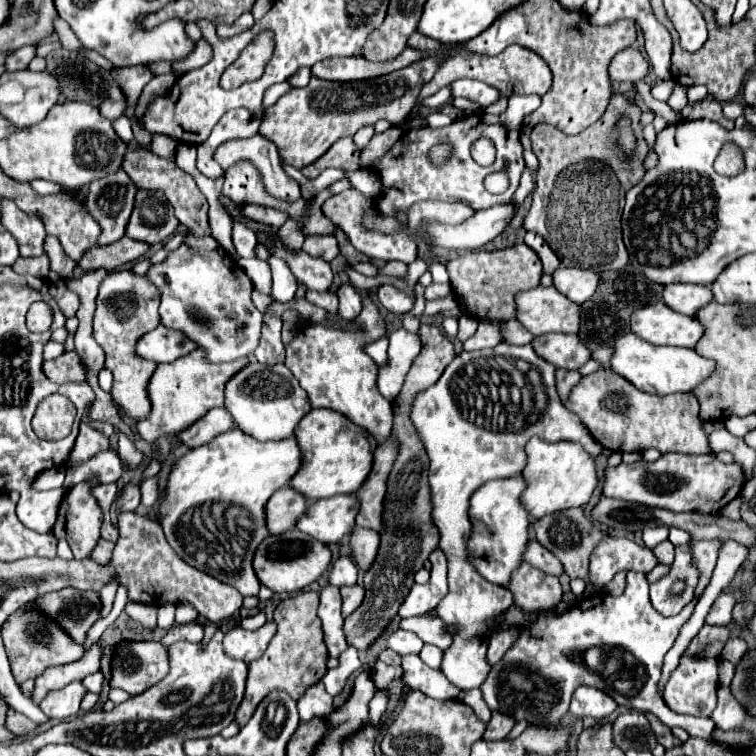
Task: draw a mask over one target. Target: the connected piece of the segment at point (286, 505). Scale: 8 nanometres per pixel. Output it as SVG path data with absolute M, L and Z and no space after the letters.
M288 486L274 492L266 502L266 526L270 528L270 534L282 534L294 528L306 506L306 498Z

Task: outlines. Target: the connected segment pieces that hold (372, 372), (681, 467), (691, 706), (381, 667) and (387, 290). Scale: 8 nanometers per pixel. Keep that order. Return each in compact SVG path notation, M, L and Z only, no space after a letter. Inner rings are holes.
M370 298L362 300L362 306L364 308L354 322L362 324L366 332L350 334L342 330L308 324L286 346L284 364L298 378L300 386L306 390L312 408L336 410L346 418L350 418L360 428L364 428L368 434L372 434L378 444L384 444L392 428L392 404L376 388L376 376L378 376L376 362L362 352L364 344L384 336L384 322Z
M662 454L658 462L638 460L634 464L622 462L618 466L608 466L604 472L602 496L654 508L666 508L672 512L696 510L700 514L714 514L714 508L710 508L710 504L714 504L714 500L722 500L722 492L726 492L726 488L730 488L730 484L734 482L744 482L742 468L736 462L722 464L714 454Z
M682 656L678 668L670 674L668 682L664 684L664 702L680 714L692 716L710 716L716 708L716 690L718 690L718 658L706 656Z
M377 661L372 669L372 678L377 688L386 687L394 678L403 676L403 668L399 666L389 666Z
M384 284L381 286L382 292L379 293L379 300L389 312L401 314L413 308L414 298L407 296L392 285Z

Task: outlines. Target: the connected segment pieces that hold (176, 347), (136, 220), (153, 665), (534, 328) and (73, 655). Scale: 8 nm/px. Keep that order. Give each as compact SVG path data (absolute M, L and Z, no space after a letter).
M158 326L138 340L136 356L160 364L160 362L174 362L180 356L190 354L194 348L196 348L194 342L190 342L182 332Z
M138 190L134 210L126 226L126 236L154 246L172 236L178 224L180 222L162 192Z
M122 640L110 660L110 688L126 690L130 696L136 696L154 684L158 684L168 674L168 652L160 642L134 642Z
M552 286L518 292L516 320L534 336L546 332L576 334L580 326L580 306L556 292Z
M20 608L10 616L4 626L2 626L2 638L4 638L4 648L10 658L12 674L16 678L16 684L26 682L28 678L38 678L46 668L58 666L58 664L70 664L74 660L80 660L84 656L84 648L52 620L46 620L38 612L28 612Z

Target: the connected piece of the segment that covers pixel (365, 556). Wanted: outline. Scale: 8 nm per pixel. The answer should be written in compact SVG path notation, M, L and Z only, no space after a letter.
M354 526L354 530L350 532L350 550L352 550L352 558L360 570L370 568L370 564L376 558L378 544L380 544L378 532L374 532L370 528Z

